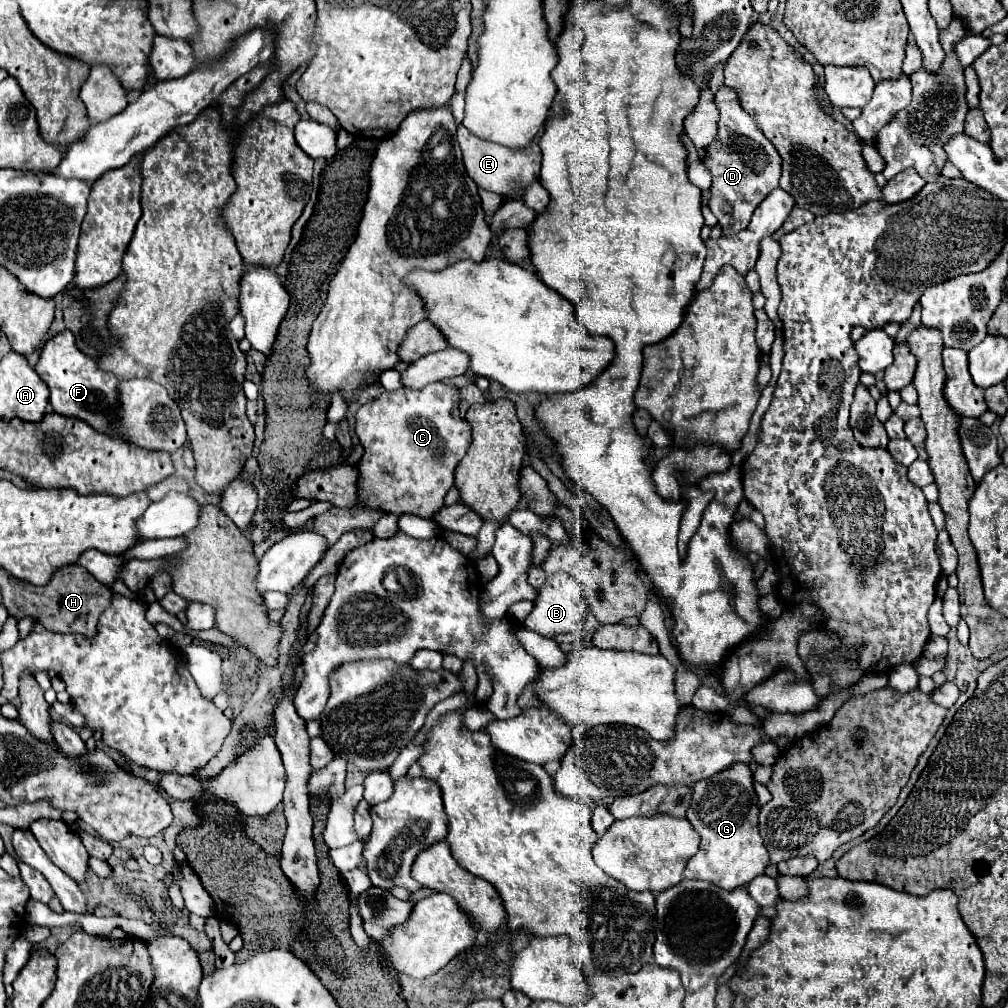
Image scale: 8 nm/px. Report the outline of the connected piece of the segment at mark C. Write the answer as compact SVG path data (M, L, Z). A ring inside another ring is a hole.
M432 382L432 384L428 384L426 388L422 388L418 392L404 390L404 388L400 388L396 392L384 392L382 396L378 396L376 400L370 400L368 404L364 404L358 410L358 414L356 414L356 436L360 438L360 444L364 448L364 454L362 454L360 462L358 462L358 470L360 470L360 498L364 498L364 508L394 514L394 516L414 514L414 516L430 518L432 514L436 514L434 510L444 506L444 496L454 486L454 468L464 458L464 454L468 452L468 446L470 446L470 424L466 420L452 418L452 406L458 400L458 396L460 396L460 390L456 386L448 386L448 384L442 384L442 382Z

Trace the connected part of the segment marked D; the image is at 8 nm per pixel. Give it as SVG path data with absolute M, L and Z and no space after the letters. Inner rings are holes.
M720 86L716 92L716 106L720 110L720 130L704 156L704 164L712 172L710 206L724 234L736 234L748 226L758 202L778 186L780 154L776 152L774 144L758 130L754 118L740 108L738 96L732 88Z

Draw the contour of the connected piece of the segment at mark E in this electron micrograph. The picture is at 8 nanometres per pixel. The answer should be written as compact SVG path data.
M464 126L458 128L458 144L462 148L464 154L464 168L466 174L482 188L488 192L496 192L500 196L510 196L510 198L518 198L518 194L514 194L514 186L528 186L530 182L538 180L540 174L540 148L538 148L538 140L534 140L528 148L524 150L510 150L506 146L482 140L474 134L470 134Z

